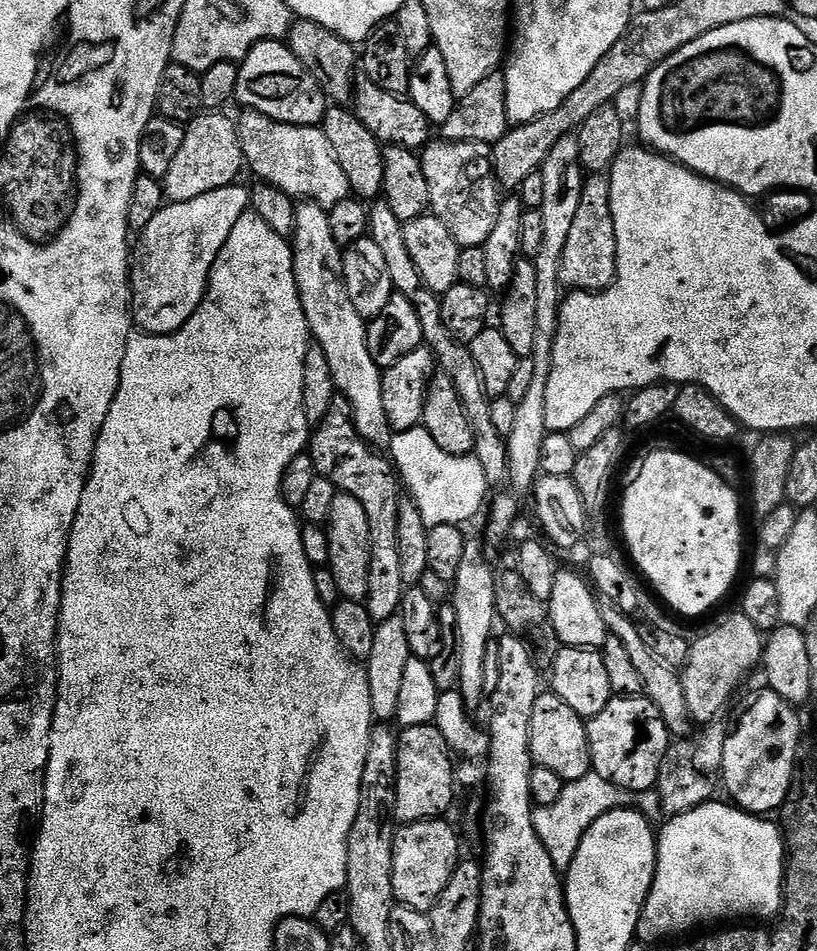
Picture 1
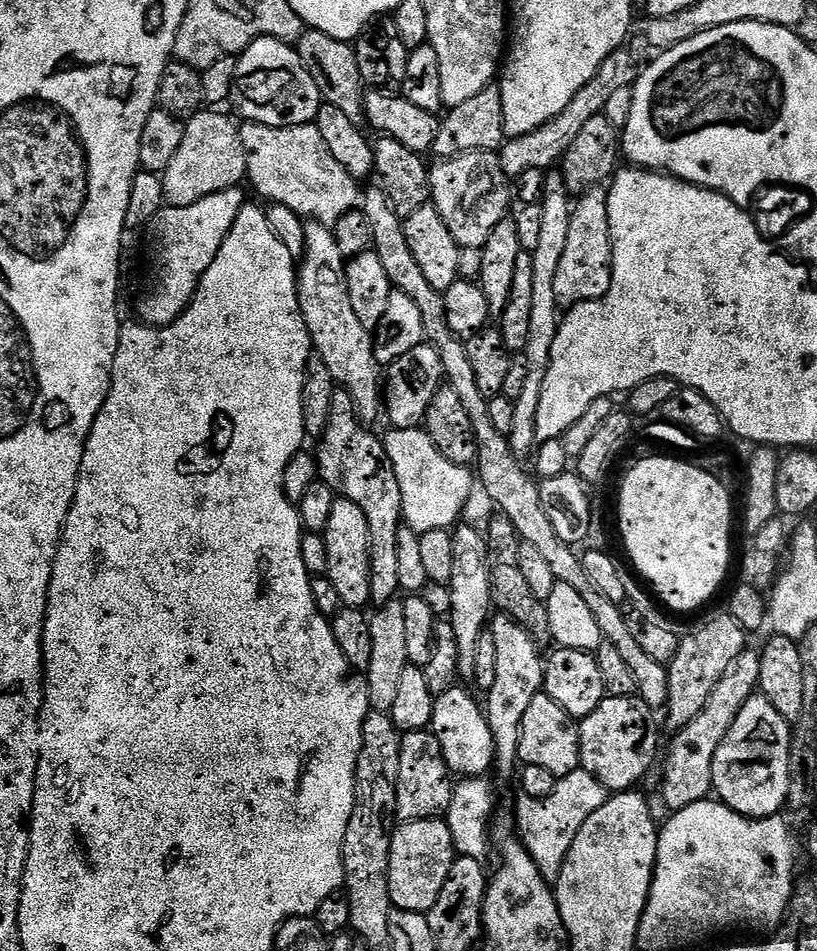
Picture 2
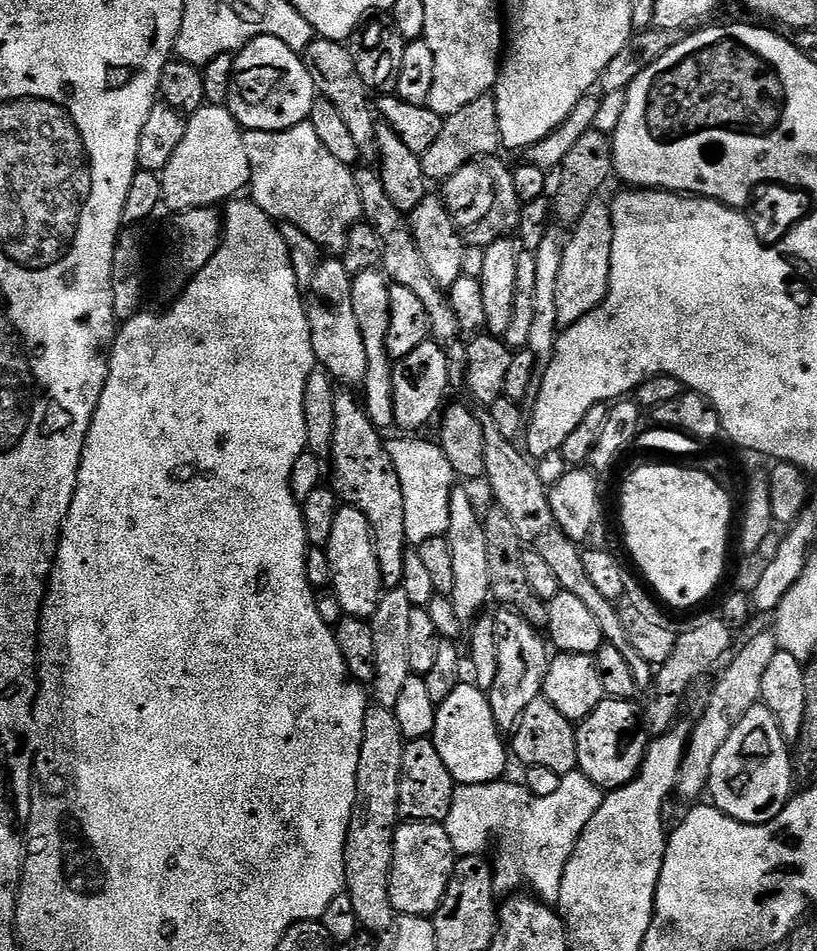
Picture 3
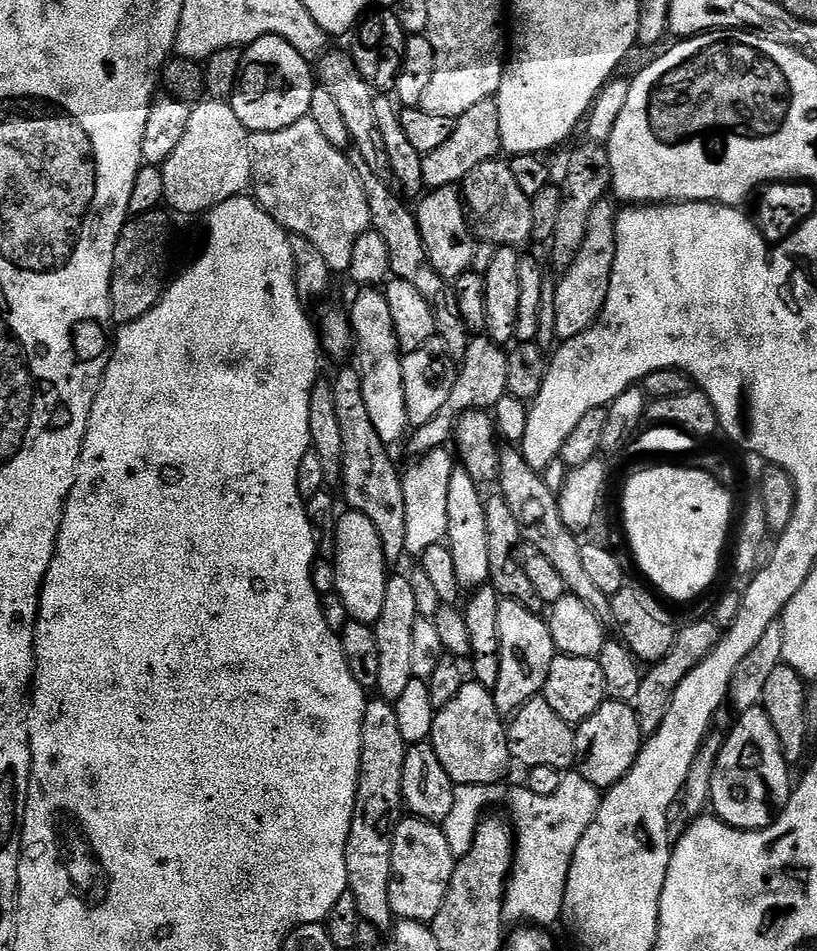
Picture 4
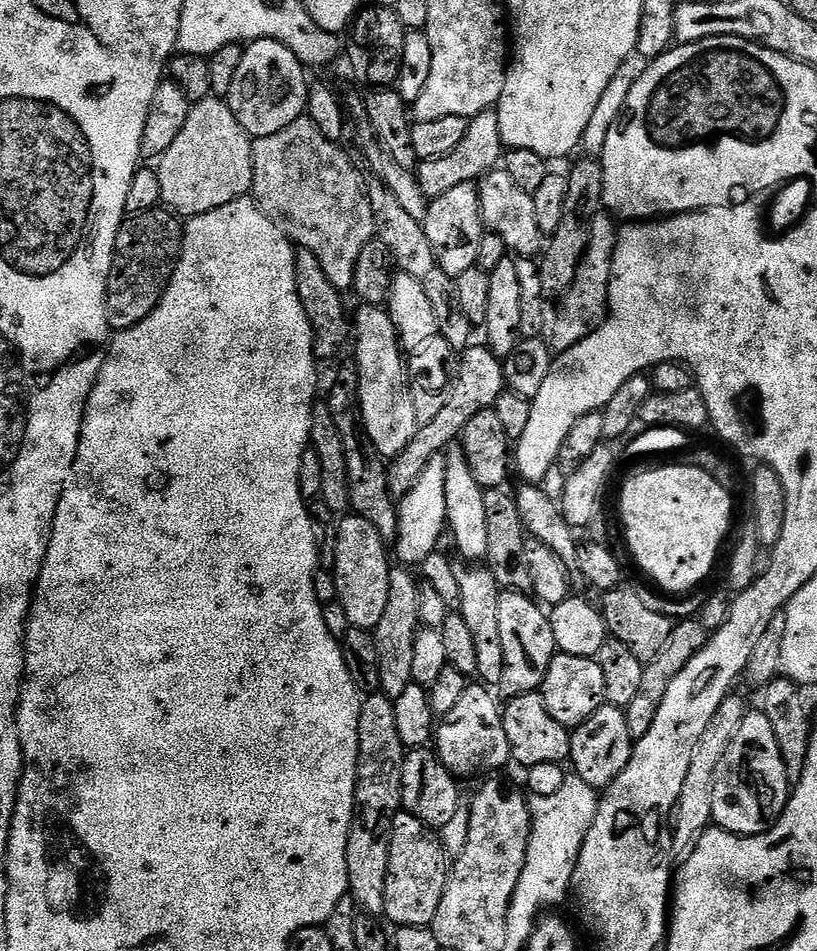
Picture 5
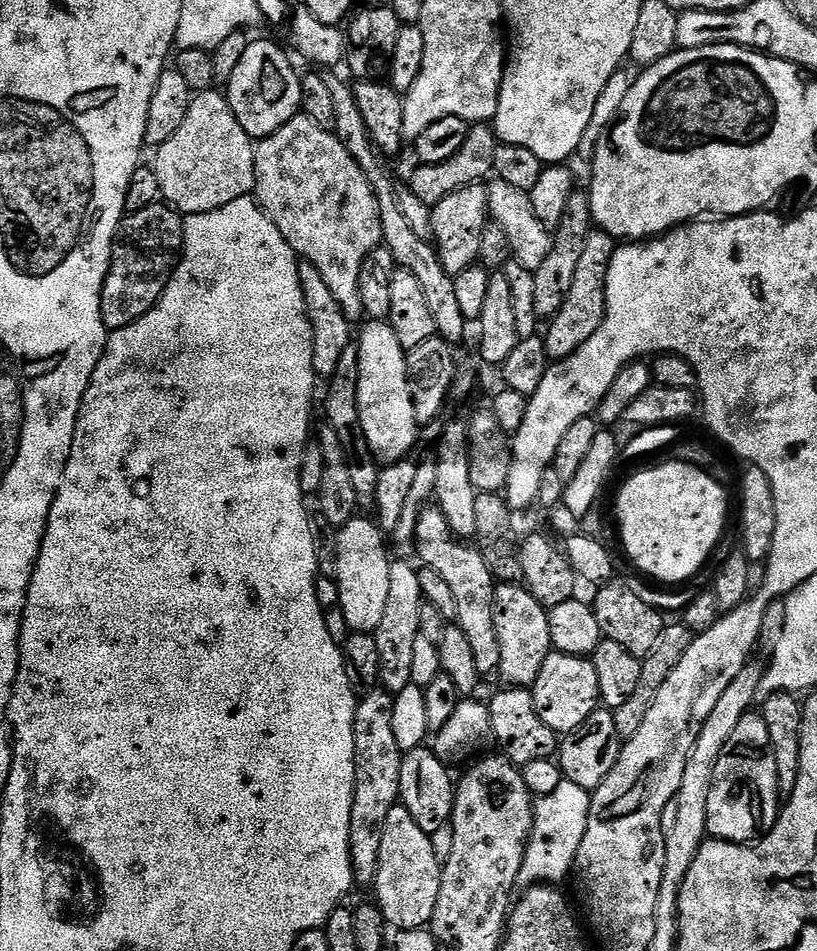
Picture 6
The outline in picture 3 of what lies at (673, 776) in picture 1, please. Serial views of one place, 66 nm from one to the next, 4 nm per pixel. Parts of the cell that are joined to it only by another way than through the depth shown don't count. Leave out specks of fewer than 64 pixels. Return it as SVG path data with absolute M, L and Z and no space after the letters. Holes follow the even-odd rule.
M772 630L760 632L757 636L750 637L739 648L740 645L735 649L731 659L727 661L723 671L715 677L716 685L713 686L712 693L708 696L708 705L705 706L704 713L701 714L700 721L696 724L696 729L694 727L691 729L684 745L684 757L682 766L678 770L674 792L677 797L680 795L684 800L692 800L688 802L699 801L696 799L708 792L710 766L714 766L714 757L717 756L718 750L722 750L722 742L730 738L734 726L738 726L738 722L746 718L748 711L761 703L762 674L766 674L768 663L778 651L776 633Z

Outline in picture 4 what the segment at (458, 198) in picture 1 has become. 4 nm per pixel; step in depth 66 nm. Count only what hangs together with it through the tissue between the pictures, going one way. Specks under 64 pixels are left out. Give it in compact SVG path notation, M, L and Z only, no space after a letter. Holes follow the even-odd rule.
M503 159L487 160L478 170L470 170L462 185L462 195L464 207L472 215L470 223L477 241L519 249L520 244L532 240L531 199L522 194L514 182L514 174L510 174L510 166Z

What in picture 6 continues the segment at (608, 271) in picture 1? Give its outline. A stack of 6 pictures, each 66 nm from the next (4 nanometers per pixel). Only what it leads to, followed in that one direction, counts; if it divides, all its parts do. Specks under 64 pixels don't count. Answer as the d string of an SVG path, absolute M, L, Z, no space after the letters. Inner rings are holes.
M593 230L590 238L586 238L586 247L582 250L582 258L578 262L578 270L574 274L574 282L570 285L570 294L566 294L566 302L562 302L562 310L553 316L547 325L548 359L555 362L565 360L598 326L602 326L602 318L606 314L606 274L610 270L610 258L616 253L617 241L609 232Z

